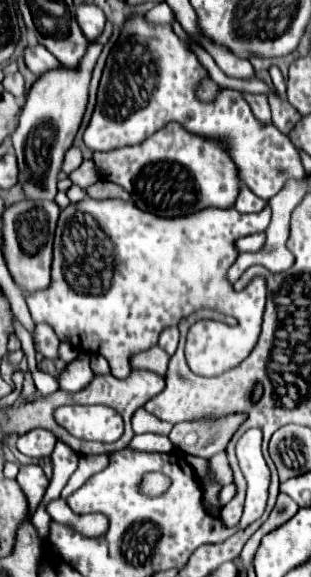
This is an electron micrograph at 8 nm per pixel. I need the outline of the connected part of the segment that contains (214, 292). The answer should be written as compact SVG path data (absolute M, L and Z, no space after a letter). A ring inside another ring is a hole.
M84 199L80 203L70 203L62 209L56 237L54 237L54 261L52 261L52 281L48 291L36 291L28 295L28 309L32 321L48 323L62 343L72 345L78 353L88 351L86 355L102 355L110 363L112 375L118 379L128 377L132 371L130 359L136 353L148 351L158 343L158 335L166 327L174 327L180 319L196 313L198 309L216 309L218 313L232 315L238 319L238 349L186 349L186 361L196 375L216 377L224 371L234 369L238 363L250 355L254 345L258 343L266 301L266 283L264 279L254 279L250 287L242 293L236 293L232 283L228 281L228 267L238 257L238 249L234 247L236 239L262 233L270 225L270 205L266 205L260 213L242 215L230 209L202 209L194 215L182 215L174 219L158 217L154 213L146 213L138 209L132 201L122 199ZM86 217L94 219L94 223L86 225ZM70 269L82 271L82 279L96 279L96 295L80 295L66 281L66 273Z

